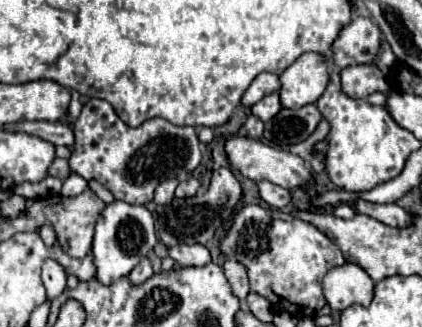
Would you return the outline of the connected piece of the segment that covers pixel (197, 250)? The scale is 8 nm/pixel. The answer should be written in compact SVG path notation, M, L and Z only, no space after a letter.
M201 244L173 246L173 248L169 250L169 256L171 256L181 268L185 268L185 266L205 266L205 264L211 262L209 250L207 250L205 246L201 246Z

